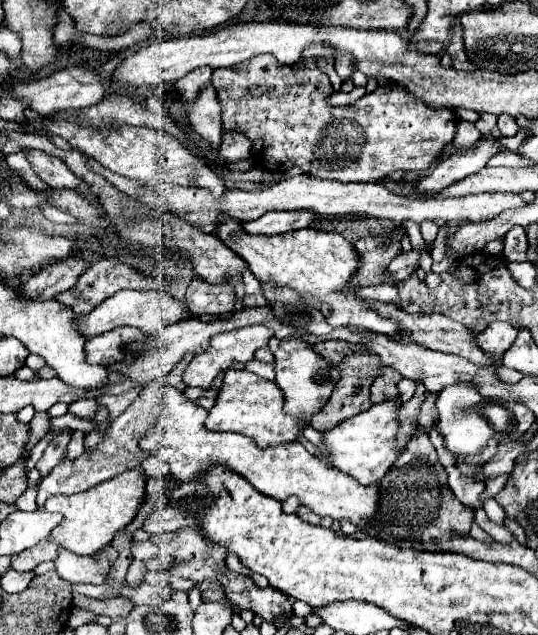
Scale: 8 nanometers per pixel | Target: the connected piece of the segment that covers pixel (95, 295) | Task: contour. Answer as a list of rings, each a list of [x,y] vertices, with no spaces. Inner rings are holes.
[[[98,259],[80,275],[80,279],[76,283],[76,289],[66,291],[66,293],[58,295],[56,299],[60,303],[64,303],[64,305],[70,305],[74,313],[88,313],[96,305],[100,305],[104,299],[108,299],[116,291],[120,291],[120,289],[140,289],[140,291],[144,291],[144,289],[156,289],[156,287],[160,287],[160,281],[146,279],[146,277],[138,275],[132,267],[128,267],[128,265],[124,265],[124,263],[116,261],[116,259]]]

